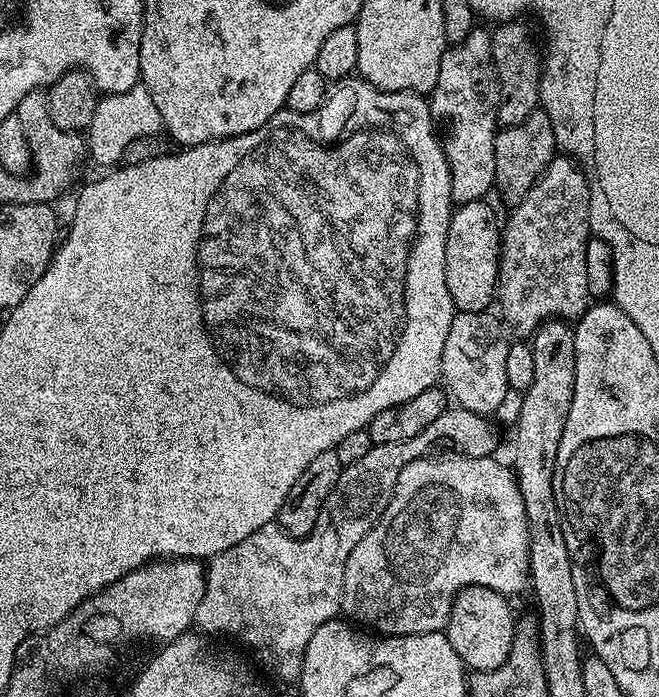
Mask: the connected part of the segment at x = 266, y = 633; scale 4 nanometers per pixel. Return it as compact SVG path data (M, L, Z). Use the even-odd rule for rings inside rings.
M449 406L431 426L422 430L422 434L406 438L406 442L373 444L370 454L358 458L358 462L341 467L338 482L334 490L330 490L318 514L318 522L308 536L291 536L279 523L273 522L254 530L250 538L230 546L230 550L212 557L206 568L204 593L202 602L198 602L195 627L209 637L237 636L246 647L256 651L266 671L273 672L280 680L299 681L310 638L314 638L318 626L341 615L340 599L346 558L350 558L350 550L354 550L354 546L358 546L358 542L370 534L386 510L398 482L398 474L410 466L410 462L425 459L435 444L453 444L461 456L492 456L496 448L496 432L492 429L492 422L487 416L479 416L459 406Z

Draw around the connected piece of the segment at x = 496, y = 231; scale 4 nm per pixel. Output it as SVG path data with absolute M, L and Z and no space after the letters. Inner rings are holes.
M487 199L459 205L450 218L446 234L446 290L450 290L452 305L457 312L486 312L493 307L498 296L500 279L500 246L502 243L502 220L496 217Z

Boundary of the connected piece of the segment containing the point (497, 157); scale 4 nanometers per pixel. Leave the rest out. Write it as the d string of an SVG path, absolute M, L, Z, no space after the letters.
M543 110L531 112L522 122L509 128L501 127L496 134L494 146L494 170L496 171L495 191L500 191L502 199L508 206L515 206L530 194L530 190L540 180L541 174L550 166L550 162L558 155L554 126L550 126L550 118Z

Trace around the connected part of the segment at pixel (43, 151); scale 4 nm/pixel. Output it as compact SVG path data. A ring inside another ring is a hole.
M44 90L26 94L26 98L18 102L14 115L22 122L22 130L30 146L32 167L26 175L26 183L8 184L8 192L4 192L4 196L20 196L20 204L52 204L75 182L80 163L86 160L85 137L78 132L58 130L58 126L50 122L48 93Z

